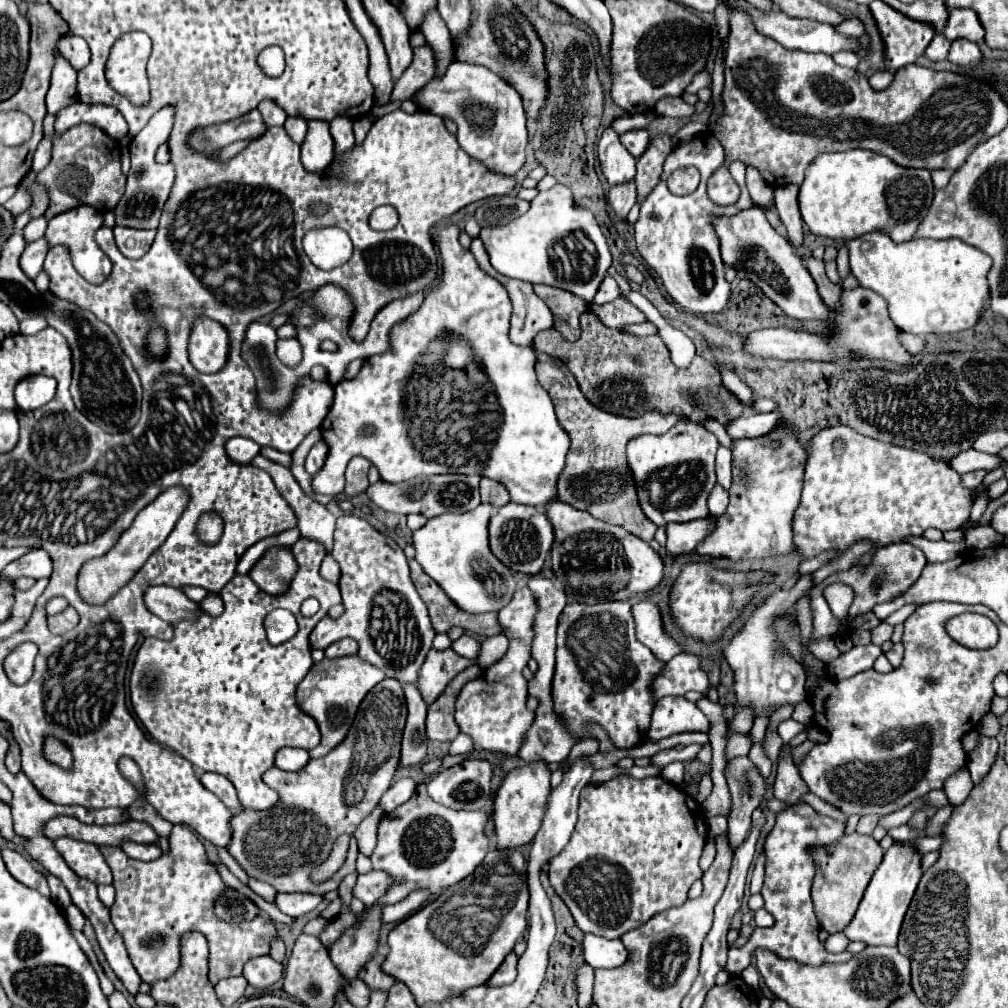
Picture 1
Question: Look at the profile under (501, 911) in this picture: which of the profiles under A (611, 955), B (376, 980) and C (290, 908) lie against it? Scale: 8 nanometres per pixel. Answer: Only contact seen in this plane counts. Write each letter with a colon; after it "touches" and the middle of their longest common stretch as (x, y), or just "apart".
A: apart
B: touches (387, 972)
C: apart

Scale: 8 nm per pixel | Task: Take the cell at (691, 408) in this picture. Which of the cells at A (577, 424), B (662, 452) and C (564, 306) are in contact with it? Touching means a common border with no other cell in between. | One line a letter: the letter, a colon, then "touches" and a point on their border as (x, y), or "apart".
A: touches (599, 406)
B: touches (693, 423)
C: touches (580, 330)

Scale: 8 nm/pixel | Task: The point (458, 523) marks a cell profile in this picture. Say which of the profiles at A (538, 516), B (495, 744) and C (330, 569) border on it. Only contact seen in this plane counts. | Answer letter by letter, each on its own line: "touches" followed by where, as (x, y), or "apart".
A: touches (488, 537)
B: touches (506, 604)
C: apart

